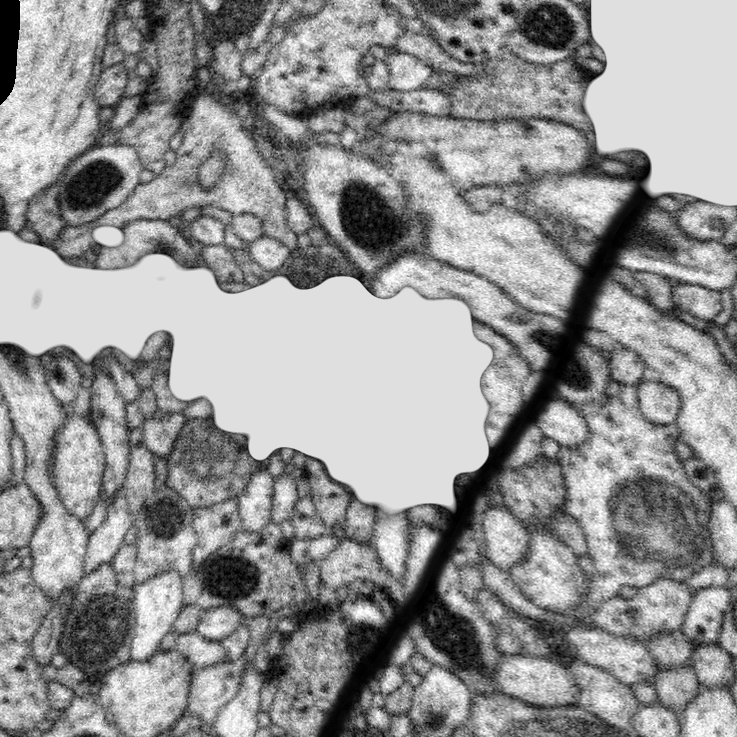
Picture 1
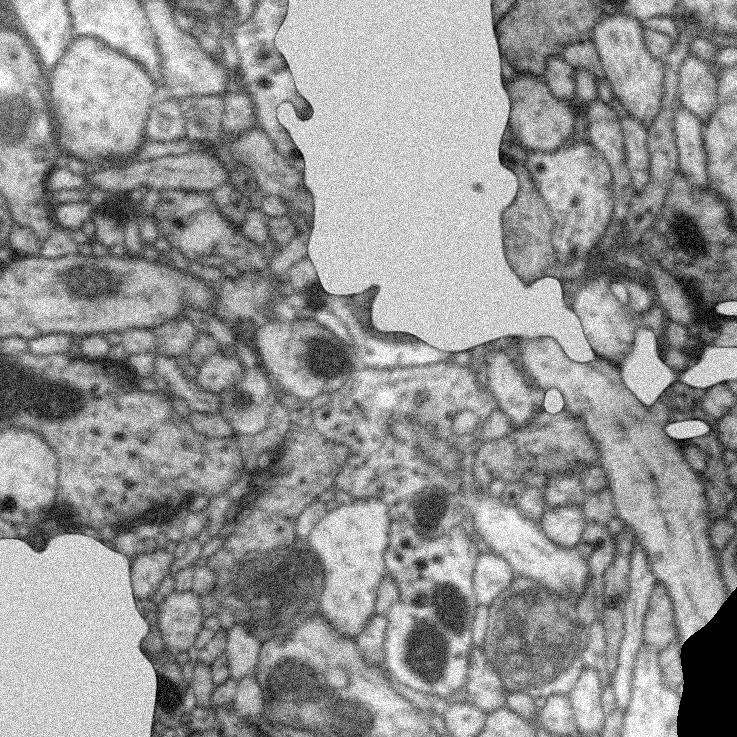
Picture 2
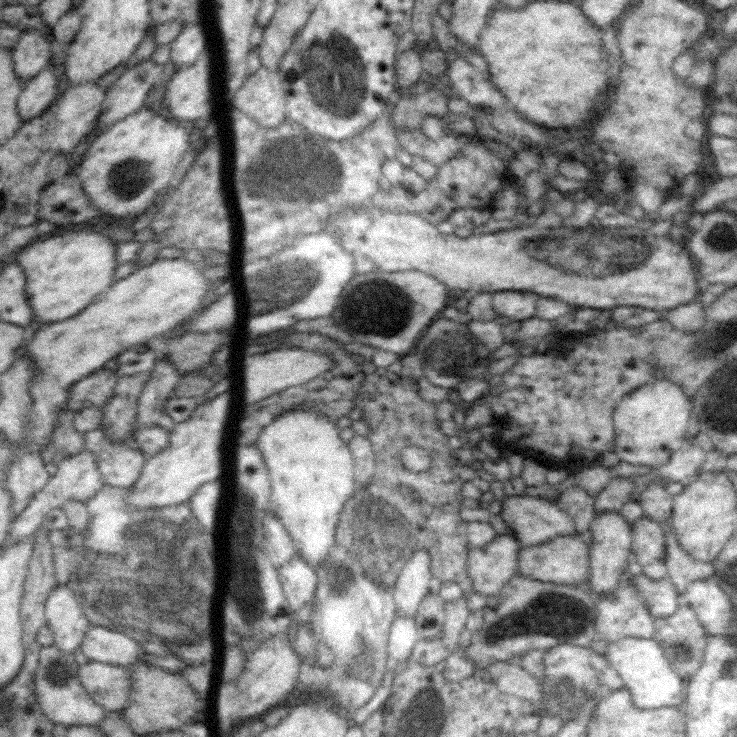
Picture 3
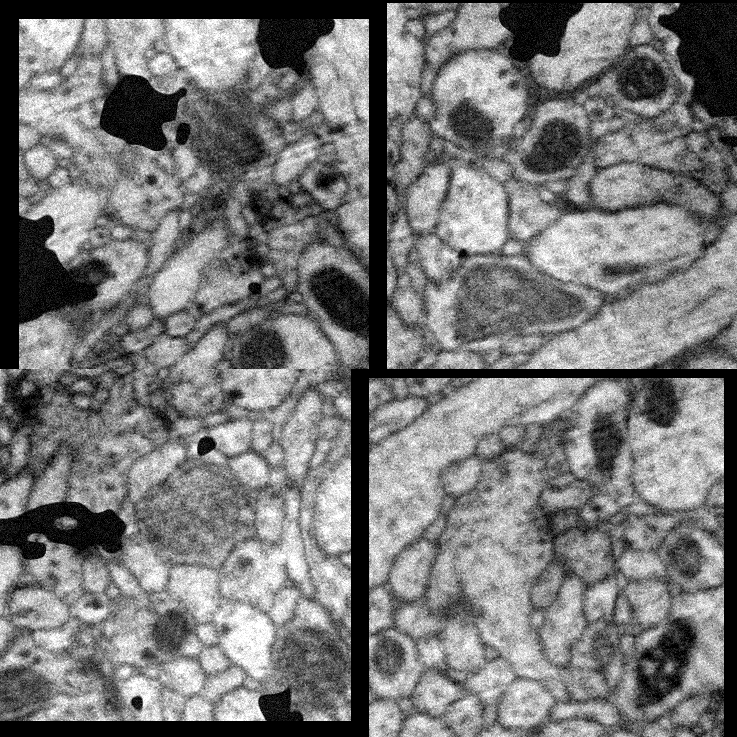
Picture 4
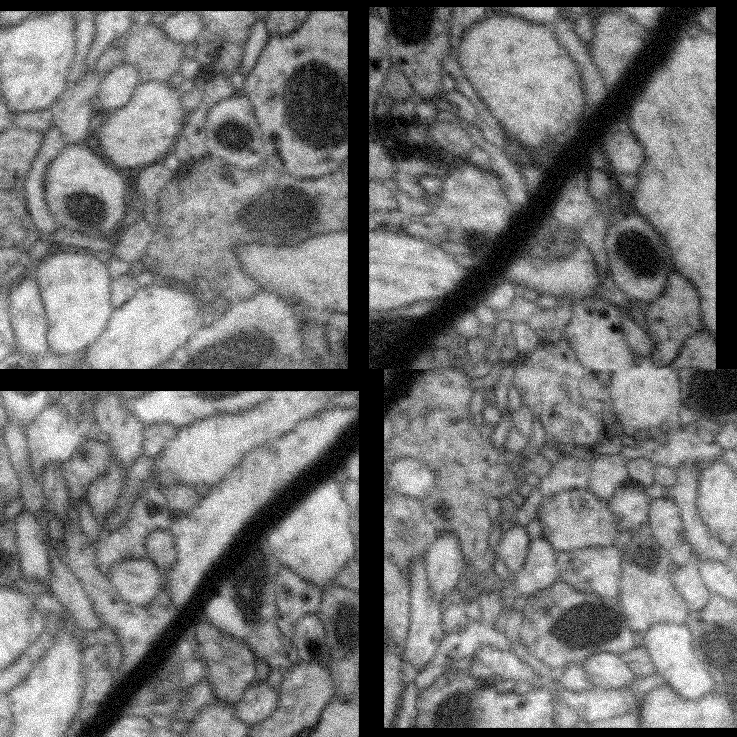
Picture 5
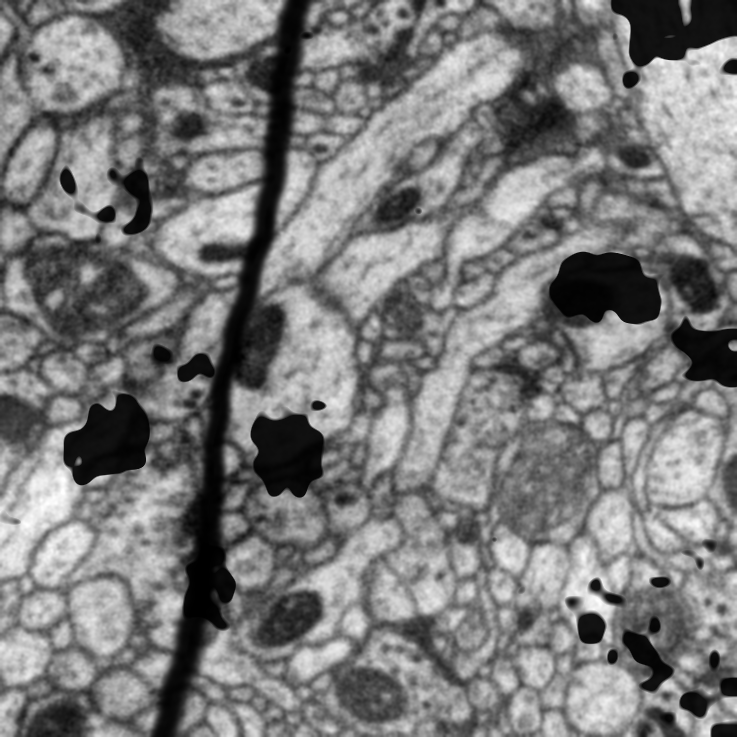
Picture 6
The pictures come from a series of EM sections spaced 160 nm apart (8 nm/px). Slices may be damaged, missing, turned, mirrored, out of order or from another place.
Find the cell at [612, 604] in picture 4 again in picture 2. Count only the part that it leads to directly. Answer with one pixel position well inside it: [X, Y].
[462, 721]

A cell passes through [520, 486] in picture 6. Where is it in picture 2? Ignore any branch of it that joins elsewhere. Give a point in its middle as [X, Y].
[145, 575]

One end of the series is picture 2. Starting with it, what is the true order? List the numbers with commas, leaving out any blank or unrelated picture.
2, 3, 5, 1, 4, 6

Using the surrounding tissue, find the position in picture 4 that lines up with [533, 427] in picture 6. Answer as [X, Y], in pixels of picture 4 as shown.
[182, 457]

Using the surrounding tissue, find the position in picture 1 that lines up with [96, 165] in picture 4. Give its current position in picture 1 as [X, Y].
[348, 57]

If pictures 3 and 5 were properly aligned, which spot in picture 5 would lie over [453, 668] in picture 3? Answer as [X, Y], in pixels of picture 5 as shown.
[481, 685]

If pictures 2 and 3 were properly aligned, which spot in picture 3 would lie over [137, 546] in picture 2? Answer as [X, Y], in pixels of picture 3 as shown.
[524, 490]

